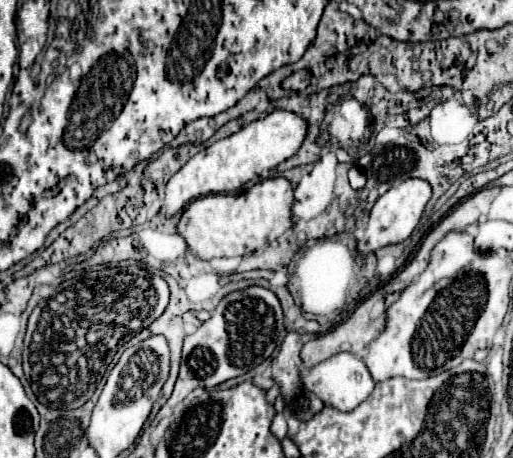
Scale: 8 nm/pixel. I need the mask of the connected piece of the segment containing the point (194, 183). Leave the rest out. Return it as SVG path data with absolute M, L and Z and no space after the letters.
M273 109L263 119L255 119L249 125L243 125L237 133L215 141L207 149L199 151L195 157L191 157L167 183L163 211L167 217L179 213L187 203L191 203L197 197L205 197L211 193L235 193L245 183L259 177L263 169L273 169L275 165L287 161L293 157L305 135L307 135L309 123L301 119L301 115L293 115L293 111L285 109Z

